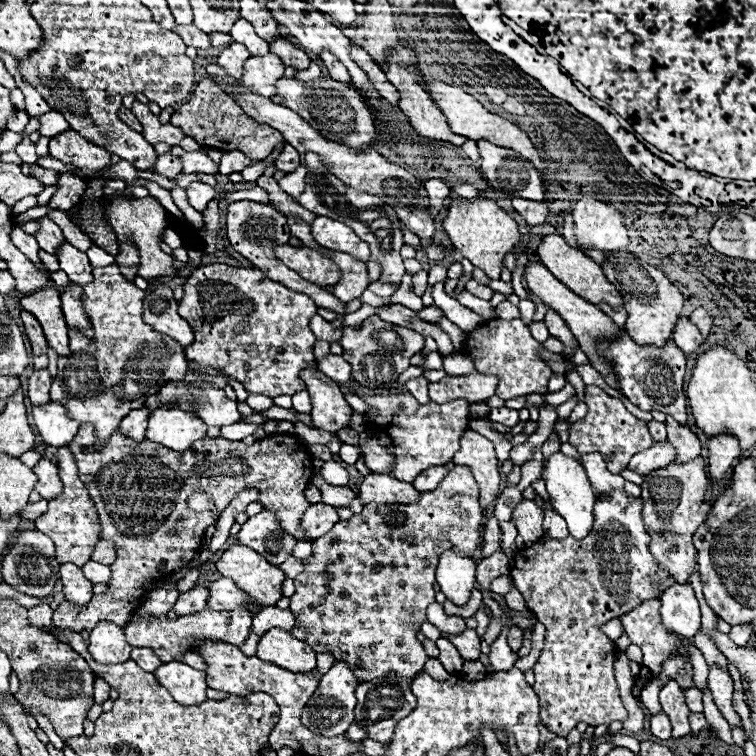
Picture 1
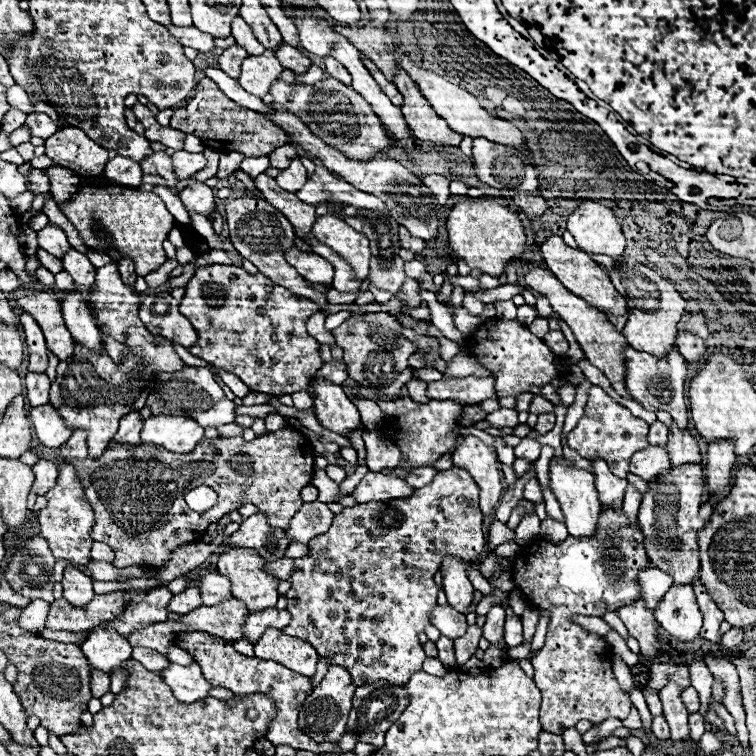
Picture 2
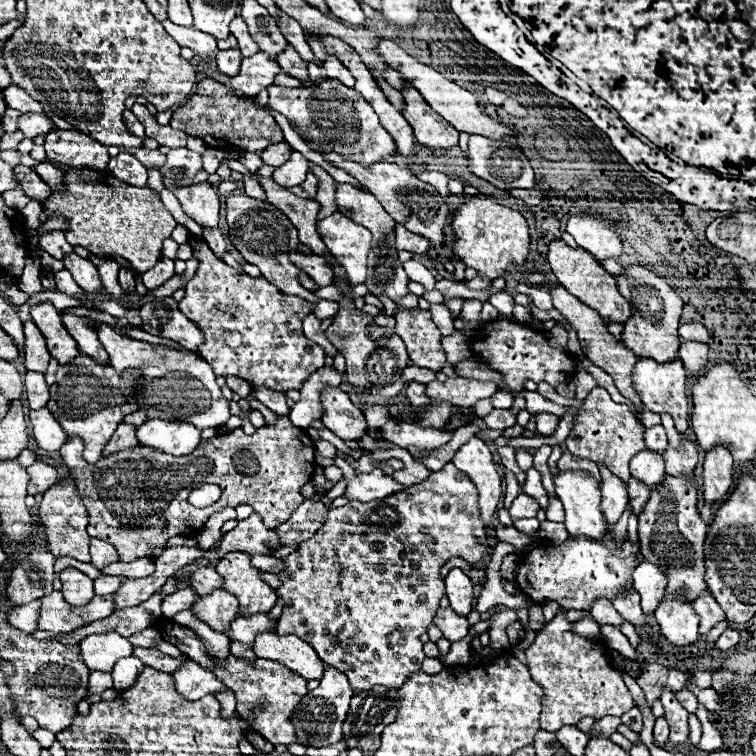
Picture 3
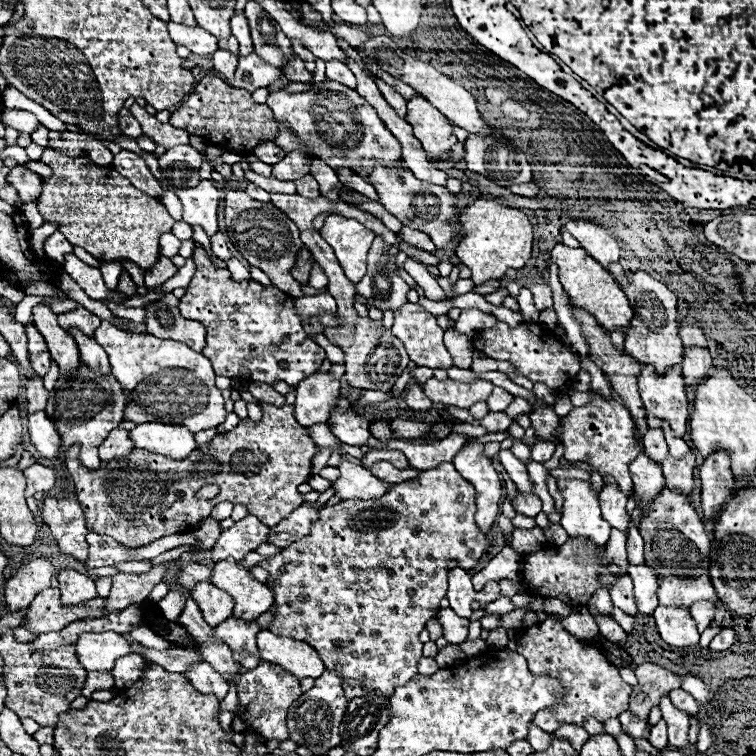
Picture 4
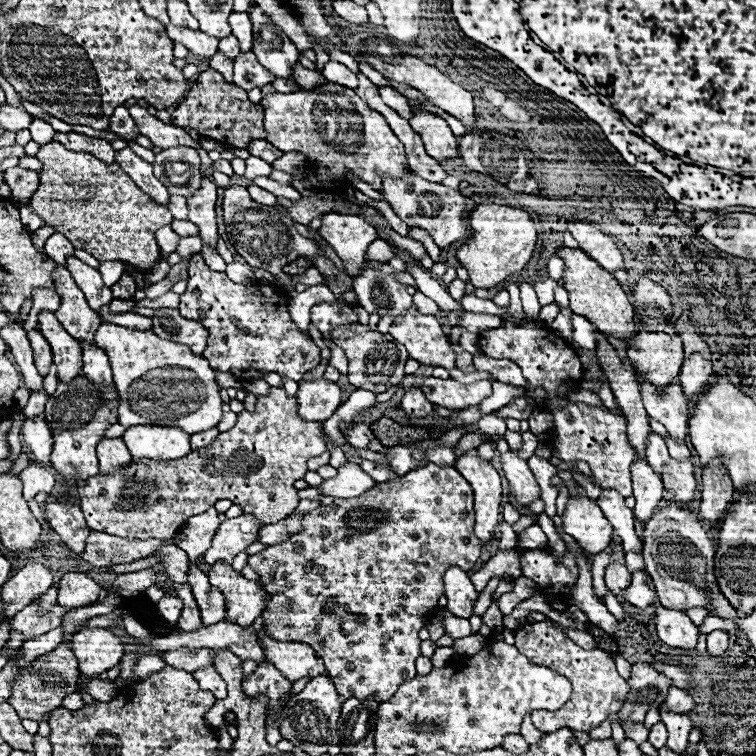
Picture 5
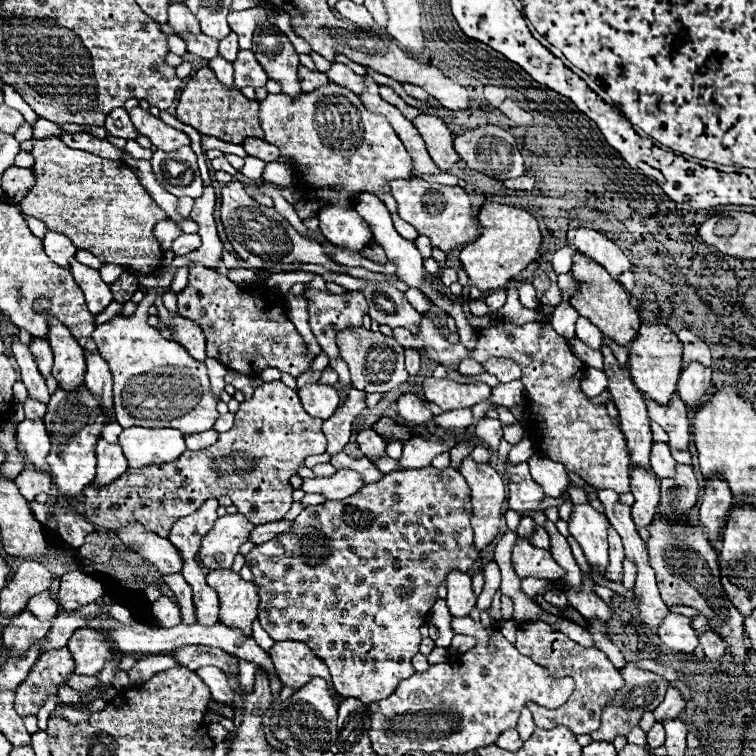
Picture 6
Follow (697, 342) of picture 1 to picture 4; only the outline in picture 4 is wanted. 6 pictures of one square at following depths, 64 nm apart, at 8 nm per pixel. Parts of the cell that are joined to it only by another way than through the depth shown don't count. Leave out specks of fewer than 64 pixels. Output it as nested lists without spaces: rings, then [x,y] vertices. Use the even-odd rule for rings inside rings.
[[[688,348],[684,350],[684,360],[682,360],[682,376],[688,388],[696,388],[710,372],[712,368],[712,358],[706,348]]]

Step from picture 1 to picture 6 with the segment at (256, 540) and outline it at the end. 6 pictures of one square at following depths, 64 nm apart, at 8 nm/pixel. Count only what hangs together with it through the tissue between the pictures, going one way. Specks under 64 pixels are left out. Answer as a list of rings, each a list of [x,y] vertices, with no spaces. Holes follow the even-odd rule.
[[[242,514],[220,516],[212,530],[202,538],[198,558],[208,570],[228,570],[238,548],[248,542],[248,532],[254,524]]]

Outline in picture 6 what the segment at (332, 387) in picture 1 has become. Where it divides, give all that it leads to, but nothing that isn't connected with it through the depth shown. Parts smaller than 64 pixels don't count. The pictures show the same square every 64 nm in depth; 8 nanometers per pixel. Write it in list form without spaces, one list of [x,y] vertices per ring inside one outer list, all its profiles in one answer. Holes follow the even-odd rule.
[[[360,430],[358,438],[356,438],[360,450],[364,452],[364,456],[372,462],[376,462],[378,458],[386,456],[386,442],[380,434],[376,434],[374,430]]]

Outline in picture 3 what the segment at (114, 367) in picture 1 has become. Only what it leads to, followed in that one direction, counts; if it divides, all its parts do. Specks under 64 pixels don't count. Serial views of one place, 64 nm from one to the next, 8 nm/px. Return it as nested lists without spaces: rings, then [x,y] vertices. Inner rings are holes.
[[[108,260],[108,262],[98,266],[100,278],[102,278],[102,286],[110,294],[110,298],[122,298],[124,296],[124,290],[118,284],[118,270],[120,270],[120,264],[114,262],[114,260]],[[84,354],[76,356],[72,364],[58,368],[56,384],[50,386],[48,410],[60,422],[68,438],[84,440],[84,460],[88,464],[96,464],[102,458],[104,444],[108,442],[108,436],[112,436],[112,432],[118,428],[122,418],[138,410],[136,388],[132,388],[134,378],[136,376],[120,376],[110,366],[94,364],[94,360]]]

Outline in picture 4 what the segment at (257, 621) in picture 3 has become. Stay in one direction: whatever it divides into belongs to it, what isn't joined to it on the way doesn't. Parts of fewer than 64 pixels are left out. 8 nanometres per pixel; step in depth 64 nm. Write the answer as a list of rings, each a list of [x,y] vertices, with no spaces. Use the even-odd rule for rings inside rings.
[[[228,618],[212,628],[212,638],[228,644],[234,652],[258,654],[256,632],[260,632],[256,622],[240,622],[236,618]]]

